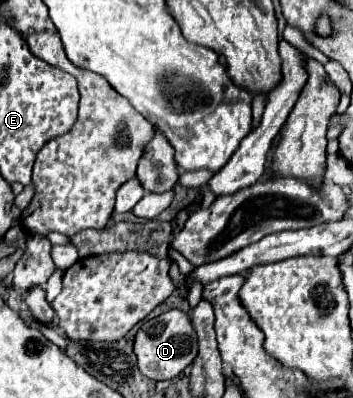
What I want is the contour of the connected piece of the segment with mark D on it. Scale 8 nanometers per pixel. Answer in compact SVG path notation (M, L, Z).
M172 309L154 319L142 323L134 339L134 353L138 357L140 373L144 373L152 381L166 381L174 379L180 371L184 371L196 357L196 331L186 313Z

